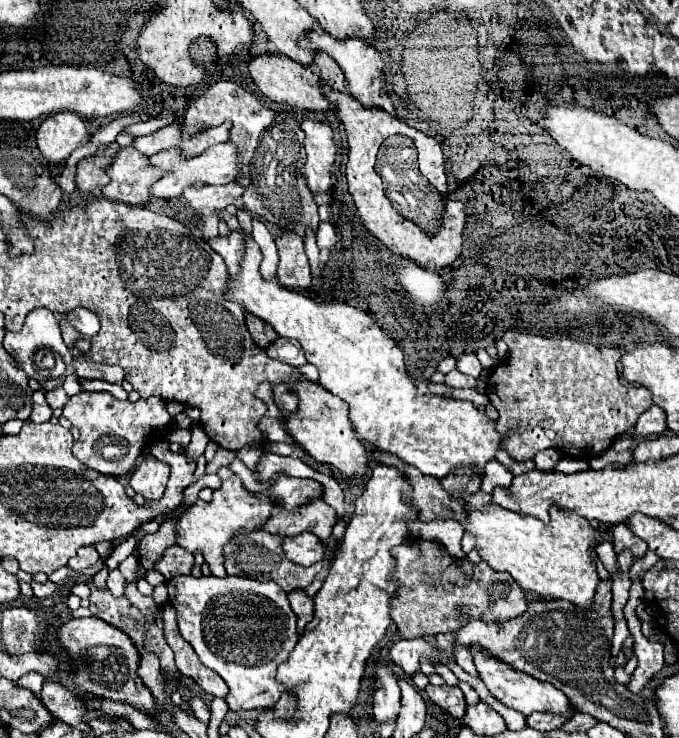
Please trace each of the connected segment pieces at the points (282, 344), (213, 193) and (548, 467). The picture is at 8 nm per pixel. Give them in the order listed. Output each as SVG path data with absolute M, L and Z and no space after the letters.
M279 337L275 343L271 343L267 347L267 355L273 357L273 359L283 361L287 365L295 365L295 367L301 367L301 365L307 363L301 345L295 339L283 339L283 337Z
M229 183L229 185L203 185L203 187L189 187L185 189L185 193L181 195L181 199L185 199L197 215L201 215L201 225L199 231L203 231L205 239L215 239L217 237L217 223L219 217L217 213L223 211L227 205L235 205L235 207L243 207L241 195L243 195L243 187L239 183Z
M545 449L541 451L533 461L535 461L535 467L539 471L555 471L555 465L563 459L561 453L557 453L557 449Z

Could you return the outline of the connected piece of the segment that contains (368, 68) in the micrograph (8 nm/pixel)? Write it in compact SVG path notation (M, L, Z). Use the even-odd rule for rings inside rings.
M321 29L311 31L309 39L315 43L315 47L319 51L325 51L329 57L333 57L337 61L337 65L343 69L347 81L349 81L349 93L363 103L365 107L377 107L387 111L389 115L397 117L397 109L391 101L391 97L387 93L383 93L383 59L379 55L379 51L367 43L363 43L361 39L351 39L351 41L337 41L335 37L331 37L329 33L321 33Z

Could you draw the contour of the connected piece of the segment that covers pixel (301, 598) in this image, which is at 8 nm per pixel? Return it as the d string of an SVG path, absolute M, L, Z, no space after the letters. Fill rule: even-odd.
M297 589L297 591L289 593L289 603L299 617L297 629L299 629L299 633L303 633L305 625L313 619L313 599L303 589Z

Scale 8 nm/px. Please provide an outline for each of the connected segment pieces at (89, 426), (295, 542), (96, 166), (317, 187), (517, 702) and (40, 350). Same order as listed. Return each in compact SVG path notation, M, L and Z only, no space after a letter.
M81 391L73 395L63 407L63 417L69 419L81 433L79 441L73 445L73 455L89 469L111 477L125 477L137 463L143 447L153 439L163 439L169 431L169 423L173 421L161 397L131 403L119 401L107 391Z
M301 533L297 537L285 537L283 551L297 565L313 565L313 563L321 561L325 555L321 539L317 539L317 535L313 535L313 533Z
M111 143L109 149L99 155L99 157L85 157L77 163L77 189L83 195L93 195L93 197L101 197L101 189L109 183L109 177L105 175L105 167L111 163L111 157L119 151L117 143Z
M303 119L301 129L305 131L305 151L307 163L303 167L303 175L307 177L309 191L327 191L331 187L331 165L335 163L337 147L333 139L333 131L329 125Z
M473 647L473 661L475 661L475 667L483 679L483 683L487 685L487 689L491 691L491 695L495 699L499 699L503 705L523 713L523 715L531 715L535 711L541 711L541 713L553 713L553 715L565 715L565 713L575 713L575 709L569 709L569 701L565 699L565 693L561 693L557 687L549 685L549 683L541 683L533 677L529 677L527 673L521 673L509 665L505 665L503 661L497 661L485 653L481 653L477 647Z
M35 309L25 317L25 325L21 331L7 331L5 339L3 339L3 347L15 357L15 361L19 363L19 367L27 373L27 377L33 377L41 383L41 387L45 391L57 389L63 385L67 373L73 375L73 357L71 351L67 349L63 337L61 337L61 329L57 319L53 317L53 313L49 309Z

